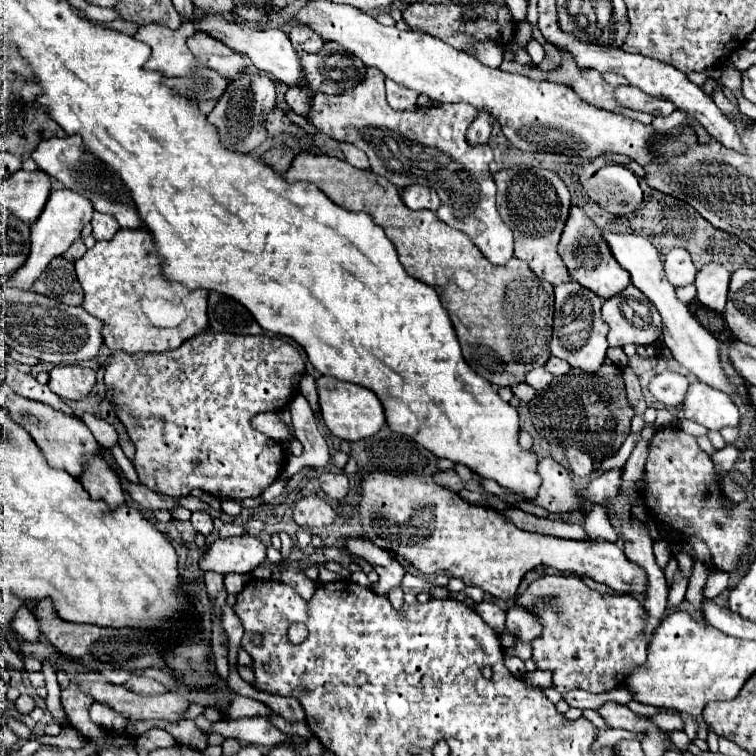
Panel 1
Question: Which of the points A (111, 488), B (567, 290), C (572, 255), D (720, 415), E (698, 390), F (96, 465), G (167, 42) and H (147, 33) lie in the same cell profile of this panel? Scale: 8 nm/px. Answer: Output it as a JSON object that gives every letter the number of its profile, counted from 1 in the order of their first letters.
{"A":1,"B":2,"C":3,"D":4,"E":4,"F":1,"G":5,"H":5}

